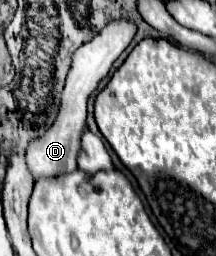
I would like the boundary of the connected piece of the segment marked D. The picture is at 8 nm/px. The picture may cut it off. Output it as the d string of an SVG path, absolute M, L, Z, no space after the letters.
M123 18L109 20L97 36L93 36L89 42L81 44L73 52L57 118L41 136L31 138L27 146L27 166L33 174L33 180L41 176L59 176L63 172L77 170L77 152L81 148L79 134L83 132L85 118L87 118L87 100L97 90L97 84L107 76L109 68L119 58L119 54L129 46L135 32L137 32L137 26L131 20L123 20Z

